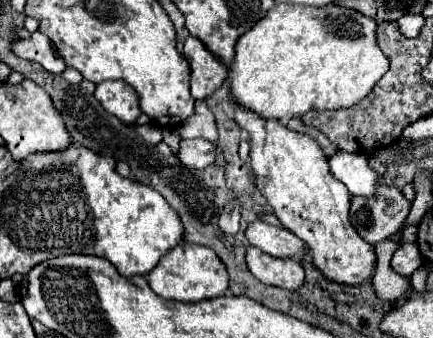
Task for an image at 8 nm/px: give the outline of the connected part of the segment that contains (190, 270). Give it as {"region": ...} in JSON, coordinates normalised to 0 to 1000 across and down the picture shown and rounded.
{"region":[[[418,716],[413,728],[404,728],[381,757],[381,769],[372,769],[344,805],[339,834],[344,834],[349,858],[363,876],[372,876],[376,888],[409,888],[409,893],[446,899],[446,893],[483,888],[483,882],[497,882],[497,876],[515,876],[524,846],[529,846],[529,817],[524,817],[524,799],[520,799],[515,775],[501,763],[501,751],[487,734]]]}

